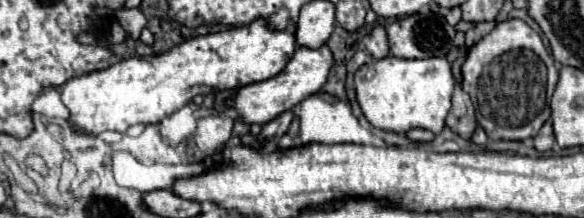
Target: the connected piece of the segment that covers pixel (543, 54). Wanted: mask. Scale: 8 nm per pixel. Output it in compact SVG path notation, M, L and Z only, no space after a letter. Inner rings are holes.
M521 19L497 23L497 27L475 43L461 67L463 89L471 95L477 123L491 141L523 141L535 137L549 119L549 99L557 85L559 71L547 53L541 37Z

